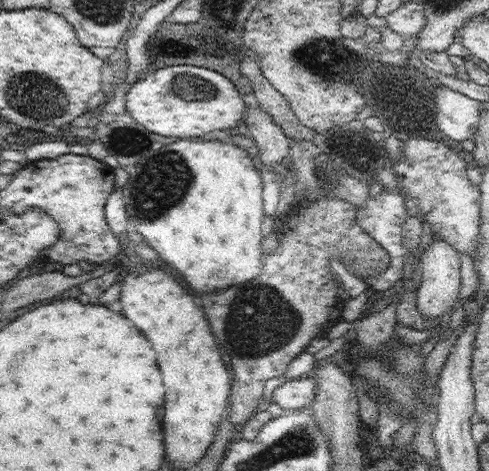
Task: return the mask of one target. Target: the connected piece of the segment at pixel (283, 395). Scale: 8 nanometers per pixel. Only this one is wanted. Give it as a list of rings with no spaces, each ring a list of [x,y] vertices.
[[[310,375],[291,379],[273,391],[272,402],[276,402],[284,411],[301,409],[305,405],[312,404],[315,389],[317,389],[317,382]]]

